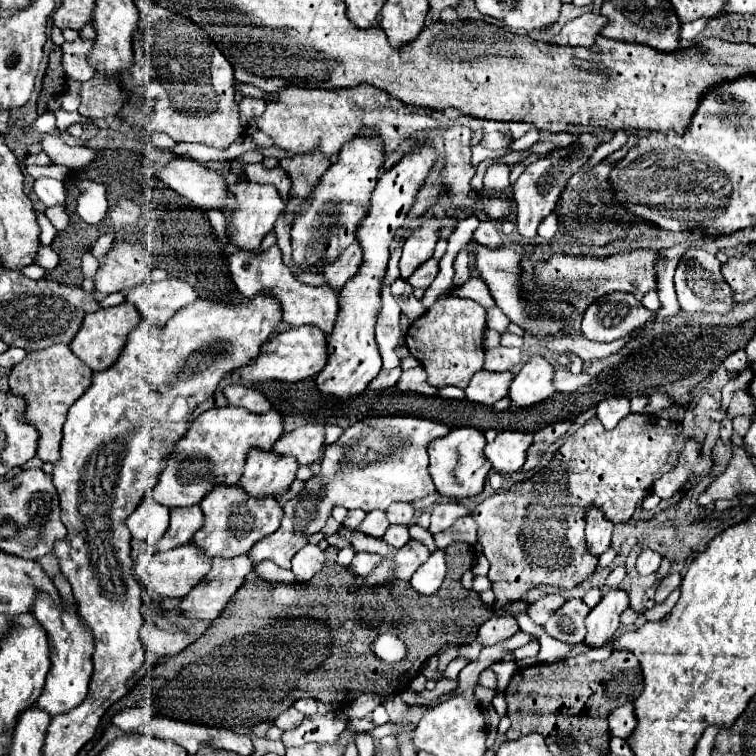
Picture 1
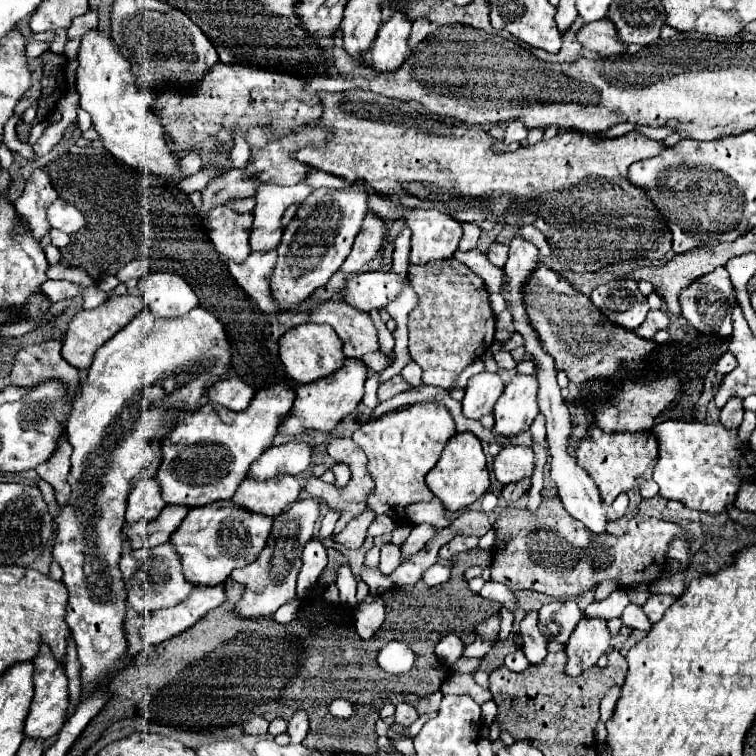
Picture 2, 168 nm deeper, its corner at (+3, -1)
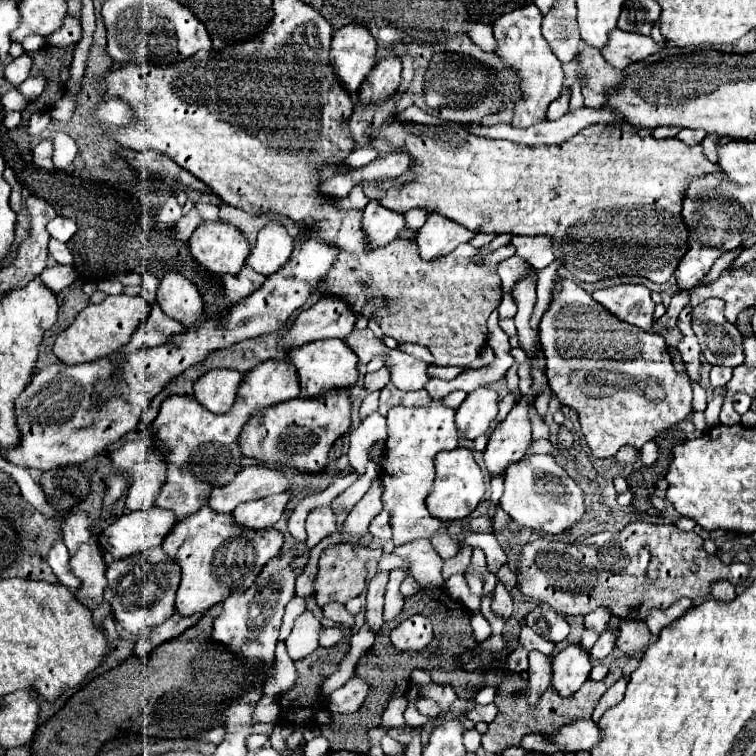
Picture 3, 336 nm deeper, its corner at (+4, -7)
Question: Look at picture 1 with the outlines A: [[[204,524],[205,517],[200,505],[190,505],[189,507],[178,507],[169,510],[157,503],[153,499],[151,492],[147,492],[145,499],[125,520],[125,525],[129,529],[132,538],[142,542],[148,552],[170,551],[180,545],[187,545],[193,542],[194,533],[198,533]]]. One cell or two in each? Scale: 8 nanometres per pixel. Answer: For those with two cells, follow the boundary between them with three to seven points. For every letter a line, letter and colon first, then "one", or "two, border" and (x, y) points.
A: two, border (170, 510), (168, 527), (156, 543), (156, 550)

